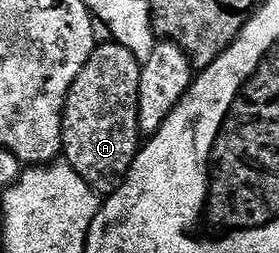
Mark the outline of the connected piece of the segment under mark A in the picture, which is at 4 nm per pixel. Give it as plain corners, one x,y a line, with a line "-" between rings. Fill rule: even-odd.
100,43
70,85
63,109
63,158
101,197
116,192
140,154
138,85
141,63
123,43

